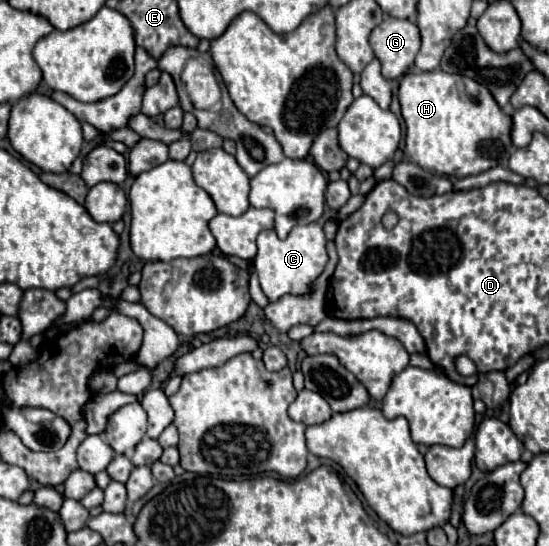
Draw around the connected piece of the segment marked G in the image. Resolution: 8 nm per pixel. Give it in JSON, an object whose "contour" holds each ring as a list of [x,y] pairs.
{"contour":[[[385,17],[371,33],[371,47],[381,61],[383,77],[399,79],[415,63],[421,47],[421,33],[413,21]]]}

